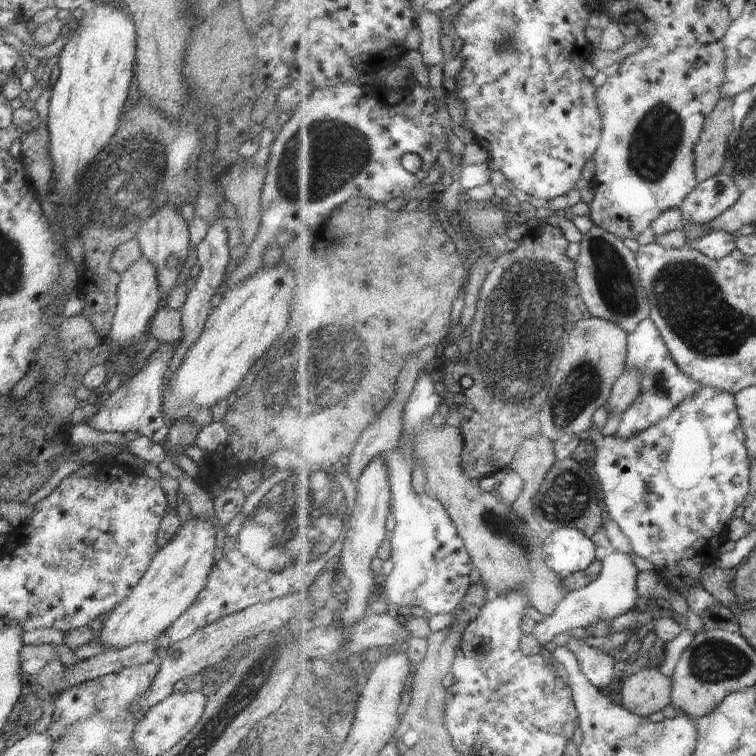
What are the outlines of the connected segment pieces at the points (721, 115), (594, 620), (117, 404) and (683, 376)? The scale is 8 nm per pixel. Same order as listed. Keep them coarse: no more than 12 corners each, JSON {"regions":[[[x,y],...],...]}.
{"regions":[[[723,98],[696,146],[700,183],[723,173],[734,99]],[[609,550],[601,576],[534,628],[546,645],[635,610],[634,555]],[[164,342],[101,404],[89,426],[138,432],[166,449]],[[656,322],[629,334],[627,370],[642,394],[617,435],[632,438],[668,418],[703,385],[686,374]]]}

